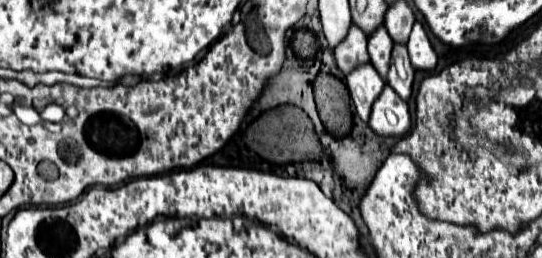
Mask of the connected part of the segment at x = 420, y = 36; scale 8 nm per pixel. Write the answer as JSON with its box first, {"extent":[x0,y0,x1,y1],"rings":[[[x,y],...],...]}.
{"extent":[408,23,438,71],"rings":[[[414,23],[414,29],[410,33],[408,55],[410,55],[414,69],[418,69],[418,71],[432,71],[438,65],[438,57],[436,57],[434,49],[426,37],[426,31],[420,23]]]}

